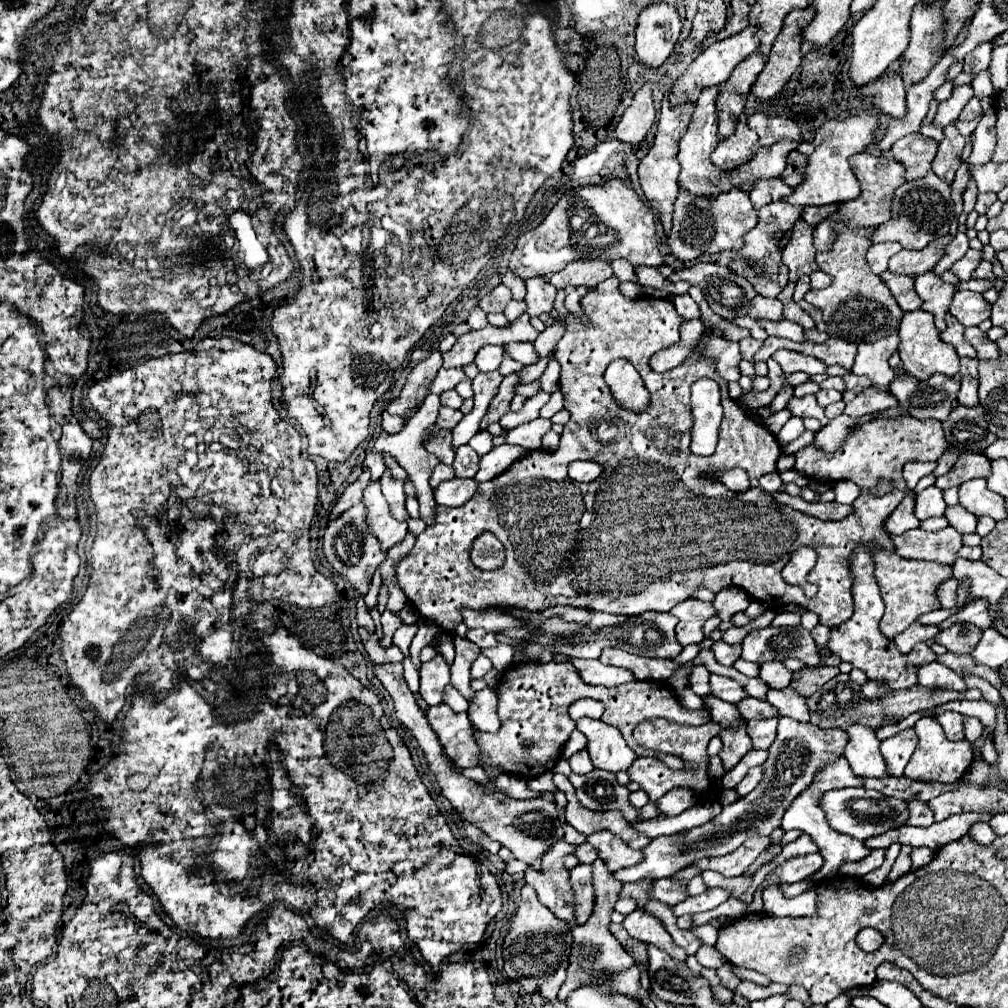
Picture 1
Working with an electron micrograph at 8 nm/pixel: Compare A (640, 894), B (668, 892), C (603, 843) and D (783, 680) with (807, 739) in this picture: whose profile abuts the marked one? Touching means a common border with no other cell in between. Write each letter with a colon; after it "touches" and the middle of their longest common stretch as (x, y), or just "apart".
A: touches (638, 880)
B: touches (662, 877)
C: touches (635, 865)
D: apart

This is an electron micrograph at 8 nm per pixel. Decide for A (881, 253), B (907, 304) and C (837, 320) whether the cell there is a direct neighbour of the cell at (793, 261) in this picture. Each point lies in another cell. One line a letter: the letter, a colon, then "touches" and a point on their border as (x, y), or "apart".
A: apart
B: apart
C: touches (816, 260)

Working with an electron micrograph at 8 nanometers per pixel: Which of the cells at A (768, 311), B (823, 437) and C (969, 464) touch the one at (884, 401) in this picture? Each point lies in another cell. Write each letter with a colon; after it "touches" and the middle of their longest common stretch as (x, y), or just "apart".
A: apart
B: touches (855, 417)
C: apart

